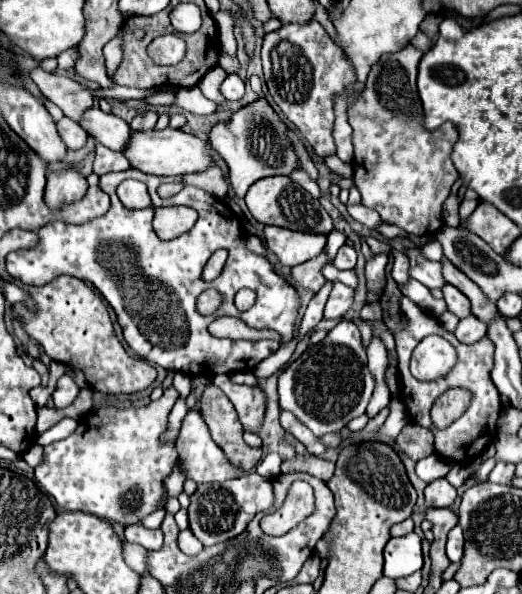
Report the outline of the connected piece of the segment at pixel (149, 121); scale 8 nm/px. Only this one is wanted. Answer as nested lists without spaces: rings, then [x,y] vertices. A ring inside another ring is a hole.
[[[142,113],[142,115],[136,115],[132,119],[130,129],[132,131],[150,131],[150,129],[154,129],[156,121],[158,121],[158,115],[156,113]]]

